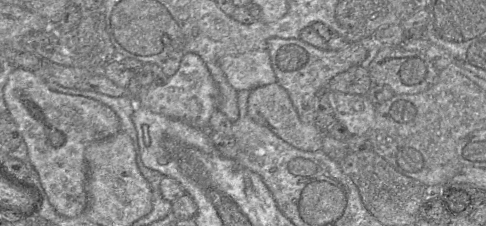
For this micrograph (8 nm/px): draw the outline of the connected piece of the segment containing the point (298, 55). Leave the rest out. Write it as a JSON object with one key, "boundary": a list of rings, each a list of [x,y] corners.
{"boundary":[[[272,37],[267,40],[267,50],[276,82],[288,92],[301,121],[312,124],[315,122],[319,95],[327,90],[329,81],[350,67],[360,65],[367,56],[367,50],[360,42],[348,42],[338,50],[321,50],[299,38]]]}

